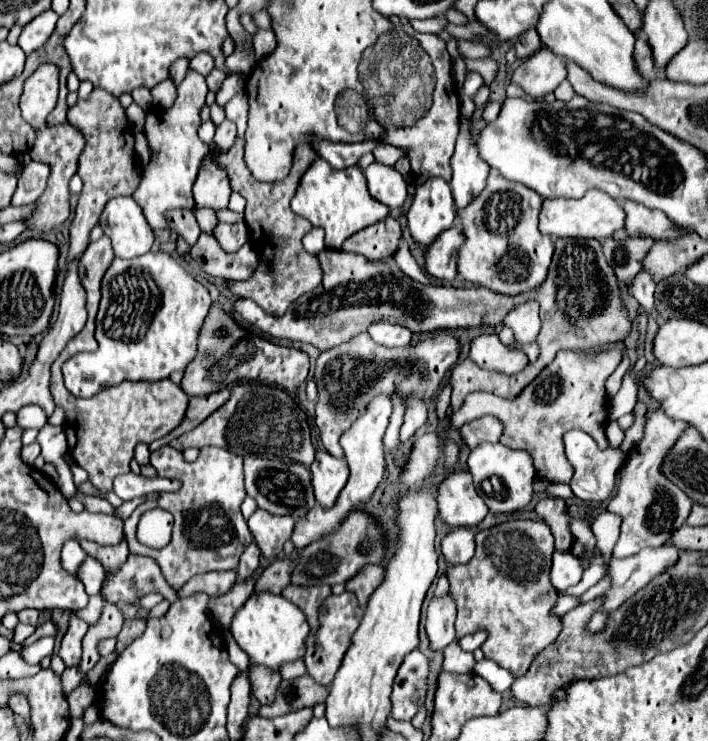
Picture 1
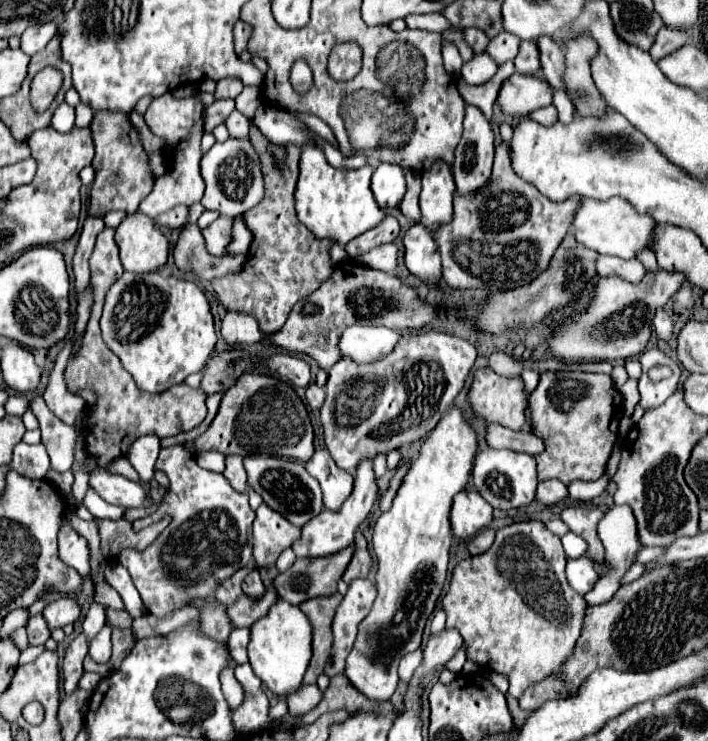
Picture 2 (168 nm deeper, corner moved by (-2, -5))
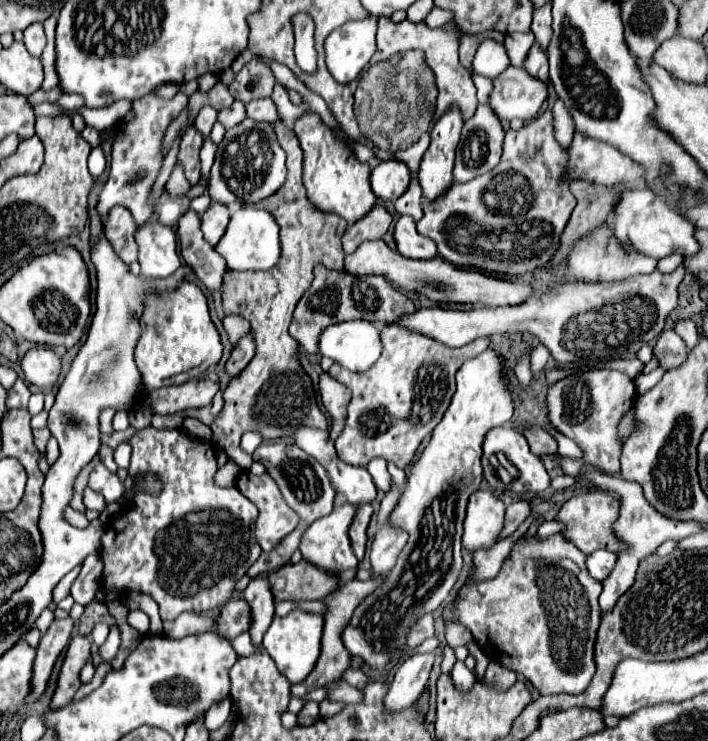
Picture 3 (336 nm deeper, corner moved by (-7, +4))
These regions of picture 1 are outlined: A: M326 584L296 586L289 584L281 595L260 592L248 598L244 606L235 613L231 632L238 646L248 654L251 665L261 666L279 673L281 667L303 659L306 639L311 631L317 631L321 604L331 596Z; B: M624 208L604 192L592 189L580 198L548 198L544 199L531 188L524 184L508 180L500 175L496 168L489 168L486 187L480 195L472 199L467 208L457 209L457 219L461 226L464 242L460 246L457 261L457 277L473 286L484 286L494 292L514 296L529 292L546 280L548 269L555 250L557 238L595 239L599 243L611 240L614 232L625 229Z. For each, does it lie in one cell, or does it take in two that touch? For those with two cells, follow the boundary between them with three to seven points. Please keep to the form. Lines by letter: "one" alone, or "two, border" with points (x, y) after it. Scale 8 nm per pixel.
A: two, border (281, 595), (303, 612), (311, 630)
B: two, border (545, 199), (540, 205), (538, 228), (543, 233), (548, 233), (554, 239)

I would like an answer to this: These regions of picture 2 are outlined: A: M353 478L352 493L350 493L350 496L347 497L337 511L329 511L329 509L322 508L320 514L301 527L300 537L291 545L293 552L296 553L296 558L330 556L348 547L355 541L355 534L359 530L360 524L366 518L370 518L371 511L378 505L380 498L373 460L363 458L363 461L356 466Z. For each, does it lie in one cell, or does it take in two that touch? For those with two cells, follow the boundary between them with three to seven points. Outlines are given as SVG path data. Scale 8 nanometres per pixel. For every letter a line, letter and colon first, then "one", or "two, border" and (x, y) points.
A: one

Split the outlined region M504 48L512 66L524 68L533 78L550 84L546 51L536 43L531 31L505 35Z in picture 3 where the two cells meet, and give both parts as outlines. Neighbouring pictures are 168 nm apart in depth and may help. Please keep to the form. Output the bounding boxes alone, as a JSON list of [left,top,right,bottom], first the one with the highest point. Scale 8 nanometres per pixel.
[[504,31,536,68],[524,43,550,84]]

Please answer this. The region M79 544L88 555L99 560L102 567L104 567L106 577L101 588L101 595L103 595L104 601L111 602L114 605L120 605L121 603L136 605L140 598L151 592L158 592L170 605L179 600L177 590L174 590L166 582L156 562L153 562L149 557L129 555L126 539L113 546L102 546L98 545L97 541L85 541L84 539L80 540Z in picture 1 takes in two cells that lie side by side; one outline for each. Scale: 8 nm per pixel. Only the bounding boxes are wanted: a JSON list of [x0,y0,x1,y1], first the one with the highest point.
[[79,539,129,576],[101,555,179,605]]

